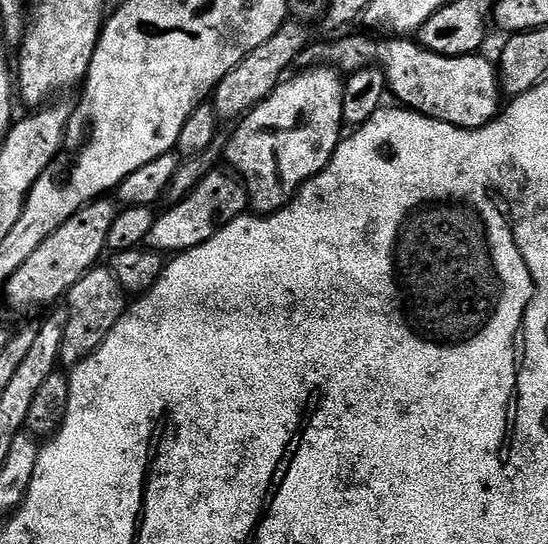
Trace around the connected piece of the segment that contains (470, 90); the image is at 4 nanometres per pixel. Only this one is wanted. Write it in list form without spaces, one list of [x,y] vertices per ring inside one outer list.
[[[365,35],[343,37],[336,42],[312,42],[297,57],[303,69],[330,67],[344,74],[377,66],[385,75],[388,88],[400,104],[432,121],[451,123],[460,129],[481,129],[492,123],[502,112],[503,90],[499,69],[482,55],[448,57],[427,51],[413,39],[375,41]]]

